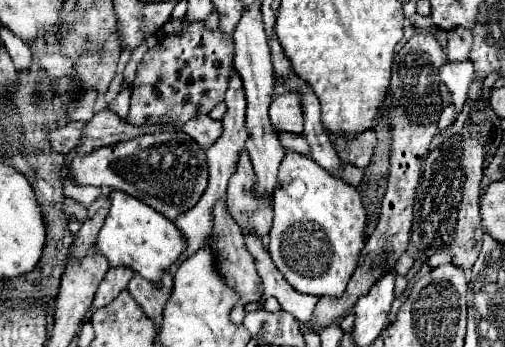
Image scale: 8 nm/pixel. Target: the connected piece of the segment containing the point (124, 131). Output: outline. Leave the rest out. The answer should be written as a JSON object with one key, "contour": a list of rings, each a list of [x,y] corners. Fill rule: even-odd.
{"contour":[[[105,109],[105,111],[95,113],[85,123],[83,137],[79,139],[79,145],[67,153],[67,159],[73,159],[77,155],[87,155],[87,153],[91,153],[103,145],[115,145],[119,141],[127,141],[127,139],[133,139],[137,135],[153,133],[153,131],[161,131],[161,127],[143,127],[143,131],[139,131],[139,127],[127,125],[115,113]]]}

